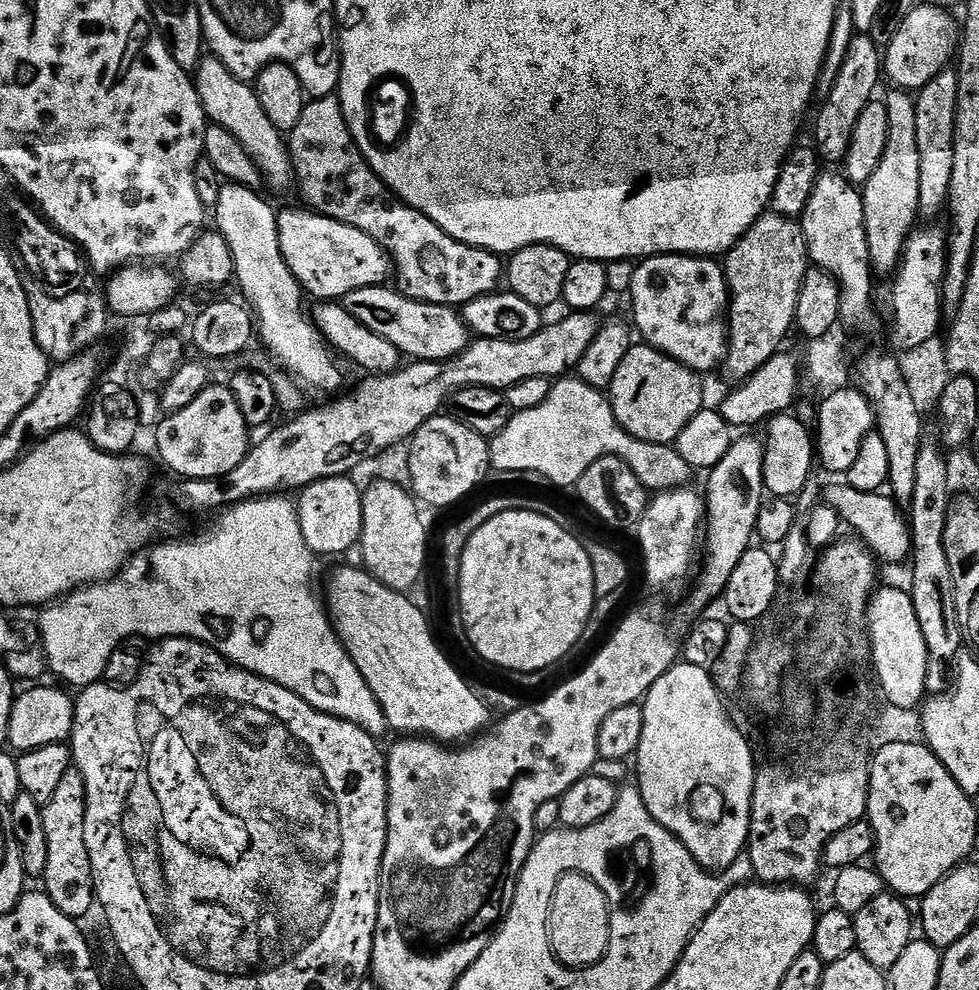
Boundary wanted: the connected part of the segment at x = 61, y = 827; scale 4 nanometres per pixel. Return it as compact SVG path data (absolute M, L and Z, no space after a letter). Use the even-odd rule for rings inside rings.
M76 767L66 770L62 782L54 790L50 802L42 805L42 823L46 829L46 870L43 891L62 914L81 918L96 904L96 891L90 870L90 854L86 854L86 782Z

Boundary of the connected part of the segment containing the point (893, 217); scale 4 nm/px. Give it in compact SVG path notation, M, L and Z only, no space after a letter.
M892 90L886 96L890 130L878 170L862 185L866 246L870 248L873 273L895 273L904 255L904 243L918 224L918 118L916 101L907 91Z

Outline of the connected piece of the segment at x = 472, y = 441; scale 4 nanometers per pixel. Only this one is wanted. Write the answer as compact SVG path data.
M437 414L416 431L408 448L408 480L411 491L421 505L429 504L432 508L448 508L459 502L463 496L468 496L484 480L484 475L490 472L492 459L488 453L489 441L479 436L474 430L456 419L452 414Z

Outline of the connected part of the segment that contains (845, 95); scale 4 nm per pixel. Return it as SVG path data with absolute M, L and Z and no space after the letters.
M857 34L846 50L846 62L838 70L838 78L830 94L823 97L820 113L816 116L816 141L814 147L820 153L821 161L828 166L843 165L850 150L850 138L854 138L854 126L858 126L858 114L866 110L868 103L877 95L876 87L882 81L884 58L882 49L872 41L871 35Z

